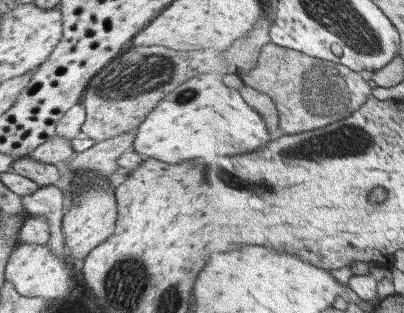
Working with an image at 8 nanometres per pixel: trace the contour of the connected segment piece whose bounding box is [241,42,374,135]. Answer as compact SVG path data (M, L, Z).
M274 42L268 44L260 54L258 66L250 74L241 74L241 78L242 84L258 88L260 92L273 98L276 106L280 106L280 133L288 135L326 128L327 125L342 120L346 110L354 114L368 103L374 92L370 82L353 68Z

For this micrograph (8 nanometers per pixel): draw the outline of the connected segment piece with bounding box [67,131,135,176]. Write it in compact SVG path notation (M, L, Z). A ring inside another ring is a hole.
M125 132L108 140L97 141L88 150L78 153L76 158L67 161L70 170L83 172L98 172L112 176L113 167L117 168L119 156L126 150L132 149L135 132Z

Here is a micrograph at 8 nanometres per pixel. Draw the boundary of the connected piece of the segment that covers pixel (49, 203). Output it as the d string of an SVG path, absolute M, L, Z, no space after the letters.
M58 185L39 187L36 192L23 196L21 203L26 214L43 217L48 221L51 239L47 245L58 258L68 261L70 258L61 229L66 203L63 191L58 189Z

